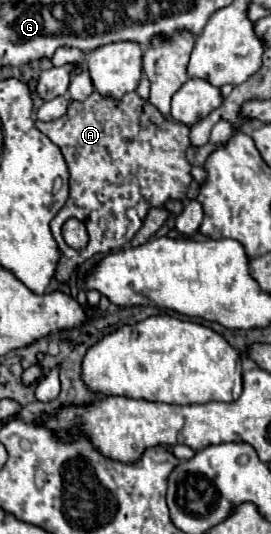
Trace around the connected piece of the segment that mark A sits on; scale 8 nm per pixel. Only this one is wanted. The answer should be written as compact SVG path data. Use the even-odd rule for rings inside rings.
M92 92L84 102L72 102L62 118L54 122L36 120L36 128L62 150L70 170L70 196L50 224L52 236L62 250L54 274L58 284L68 284L74 270L94 254L106 254L130 244L148 210L162 208L170 200L184 200L194 180L186 158L190 128L164 118L136 92L118 102ZM74 206L80 210L74 210ZM70 218L80 220L88 230L90 242L84 250L70 248L62 238L62 226Z

